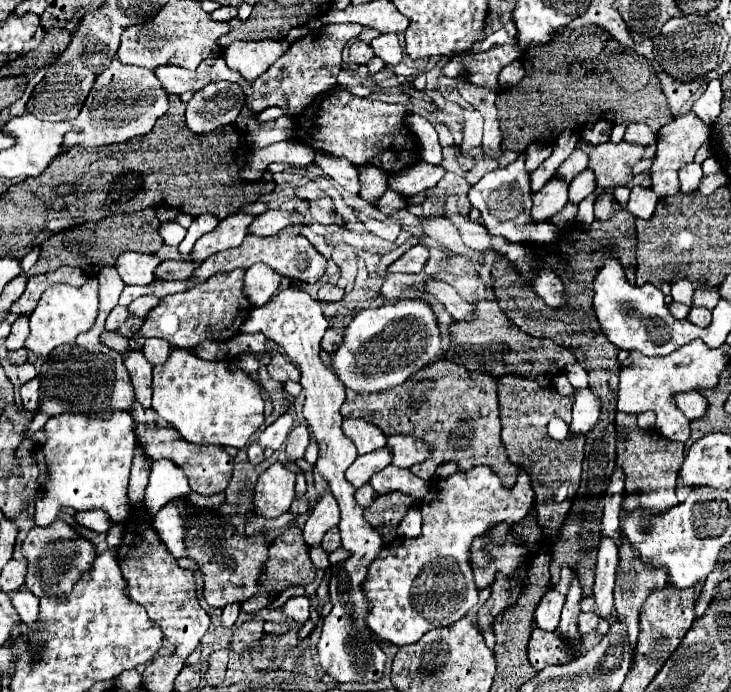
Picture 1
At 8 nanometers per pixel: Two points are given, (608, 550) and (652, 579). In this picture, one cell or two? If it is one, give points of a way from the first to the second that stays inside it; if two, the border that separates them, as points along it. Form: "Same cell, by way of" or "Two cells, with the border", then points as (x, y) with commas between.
Two cells, with the border (614, 614), (615, 602), (613, 597), (613, 591), (615, 588), (616, 570), (618, 569), (619, 564), (619, 540)

